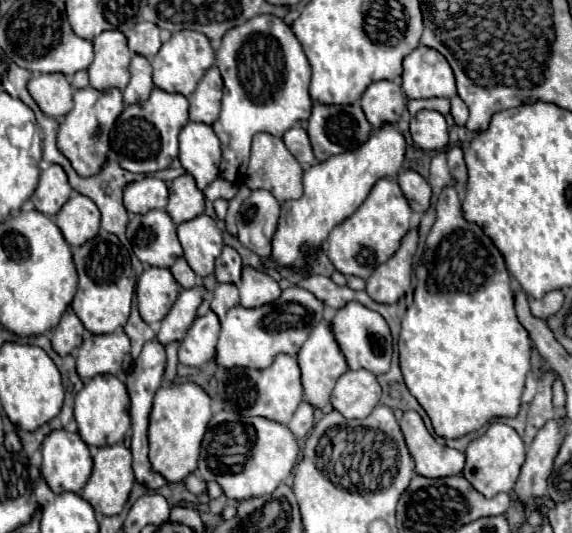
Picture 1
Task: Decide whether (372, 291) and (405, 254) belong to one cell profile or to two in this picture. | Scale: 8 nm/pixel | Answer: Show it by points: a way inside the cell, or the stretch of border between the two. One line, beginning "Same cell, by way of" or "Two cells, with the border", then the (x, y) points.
Same cell, by way of (377, 277)

